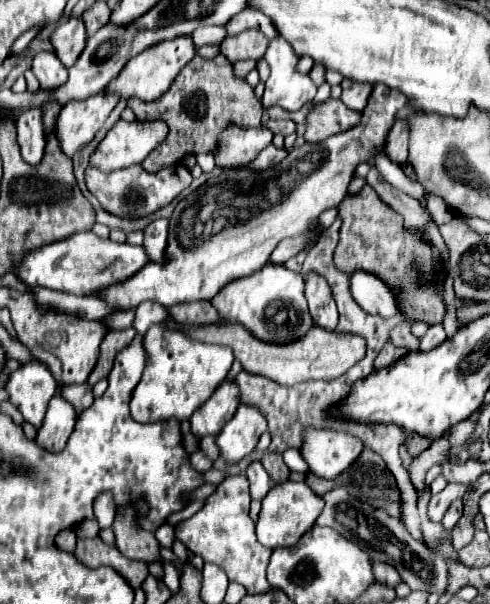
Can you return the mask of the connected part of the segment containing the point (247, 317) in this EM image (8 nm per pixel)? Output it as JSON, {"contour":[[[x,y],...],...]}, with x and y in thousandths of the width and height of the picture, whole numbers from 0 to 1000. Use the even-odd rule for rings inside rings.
{"contour":[[[539,439],[531,449],[465,469],[465,475],[453,475],[453,482],[445,482],[433,492],[433,505],[445,512],[445,518],[457,528],[506,541],[527,561],[539,561],[543,568],[592,568],[592,561],[600,565],[612,555],[620,555],[633,541],[641,541],[633,518],[620,515],[620,502],[624,502],[624,492],[620,492],[620,472],[612,469],[612,452],[588,449],[571,439]],[[563,498],[571,502],[592,498],[592,512],[604,515],[604,525],[612,528],[604,541],[588,541],[588,535],[563,538],[543,528],[543,512],[551,505],[563,508]]]}

